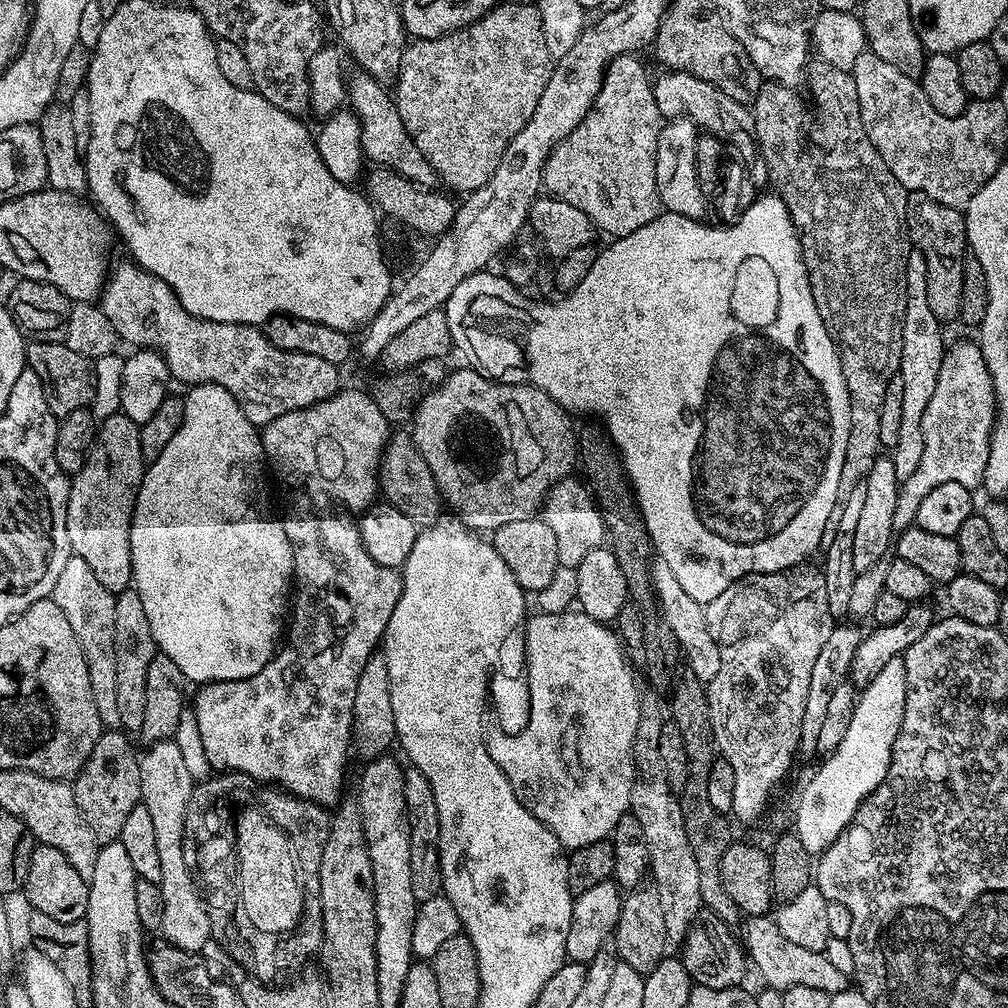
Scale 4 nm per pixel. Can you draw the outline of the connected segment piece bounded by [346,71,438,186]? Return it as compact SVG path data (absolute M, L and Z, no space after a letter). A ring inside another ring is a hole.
M357 71L356 77L347 81L348 94L347 103L351 111L355 112L360 120L359 128L362 130L361 144L364 147L365 157L373 165L381 168L388 168L397 172L402 178L421 186L432 186L437 183L438 177L430 166L430 162L414 146L414 138L406 134L406 126L402 126L402 114L398 114L398 106L395 99L390 95L389 89L383 84L369 76L367 72ZM373 160L373 161L372 161Z

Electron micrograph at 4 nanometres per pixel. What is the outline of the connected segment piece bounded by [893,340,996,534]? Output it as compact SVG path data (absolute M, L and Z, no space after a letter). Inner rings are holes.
M960 340L945 351L942 370L938 370L938 386L934 386L926 414L922 414L922 459L918 470L899 485L893 520L896 534L915 525L918 506L922 506L922 498L926 498L934 486L958 482L958 486L976 490L983 485L995 425L996 395L986 358L982 358L979 343Z

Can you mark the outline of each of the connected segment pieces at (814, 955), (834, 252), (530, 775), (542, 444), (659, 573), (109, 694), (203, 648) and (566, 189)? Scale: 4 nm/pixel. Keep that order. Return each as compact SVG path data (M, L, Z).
M771 915L749 916L743 921L744 936L742 944L746 949L747 959L756 967L758 975L769 988L781 990L790 986L810 986L813 990L826 990L829 994L845 992L850 988L850 977L842 974L826 958L823 952L805 950L786 938L782 938L782 930L778 930L775 919Z
M816 62L807 69L806 72L806 88L812 91L812 100L816 103L816 113L813 114L810 109L804 105L804 100L799 95L801 94L797 89L788 88L785 84L774 84L771 82L765 83L761 87L760 92L756 95L754 101L754 107L752 108L752 117L756 120L756 138L755 141L758 145L758 155L766 162L768 167L768 178L771 187L780 195L782 202L786 202L786 210L790 214L790 218L794 222L796 227L796 233L800 236L800 245L802 246L802 254L804 255L804 261L806 262L806 270L808 271L808 277L810 278L810 290L814 294L814 306L818 306L818 314L822 314L824 319L824 325L826 330L830 334L830 338L836 343L836 349L840 355L840 361L842 362L842 374L846 378L846 390L848 391L848 397L850 398L850 438L846 438L846 458L842 458L842 478L838 478L838 501L842 502L846 498L850 498L850 490L854 490L854 486L858 486L867 476L871 467L874 466L875 460L881 455L882 449L880 447L880 439L878 438L878 430L880 430L880 414L882 414L882 398L886 398L886 386L894 379L897 379L900 370L900 359L902 358L902 326L904 325L904 315L906 314L906 262L908 261L908 254L910 251L910 241L908 239L908 227L904 224L906 218L906 202L908 201L908 189L901 186L898 182L898 178L894 178L894 174L890 174L890 170L886 166L886 162L882 162L882 158L878 154L878 150L874 150L874 142L870 142L870 138L866 134L866 126L862 122L860 117L860 107L858 106L858 86L854 86L854 78L851 72L846 70L838 70L838 66L833 64L825 64L823 62Z
M579 610L562 613L560 620L555 620L552 616L529 615L524 627L524 638L526 675L530 692L529 724L517 736L511 737L512 752L496 750L492 752L492 757L494 762L498 762L498 766L506 774L506 778L510 778L510 786L514 786L514 794L522 802L522 806L526 806L526 810L530 810L530 814L534 814L534 818L538 818L538 822L542 822L552 831L554 838L558 838L561 848L571 850L590 846L590 842L598 842L602 837L611 837L612 828L618 826L618 818L629 815L632 807L632 787L636 781L636 763L632 751L634 750L634 734L638 732L642 699L642 691L640 692L639 686L632 684L636 680L636 672L632 669L631 662L624 657L625 645L615 631L609 625L600 624Z
M463 366L457 372L449 371L444 381L438 387L425 395L424 399L417 403L414 415L410 421L410 435L416 449L426 458L426 466L430 466L430 474L434 474L436 489L440 491L443 503L448 504L456 518L463 522L465 528L477 534L491 534L498 530L498 526L506 526L506 522L522 522L533 519L541 511L544 500L548 497L548 491L553 484L557 484L563 476L573 471L572 467L578 464L578 432L572 429L573 417L564 411L564 407L558 402L548 400L548 409L544 412L544 420L524 420L524 408L516 401L515 392L518 392L515 384L497 384L494 380L487 380L481 372L477 372L471 366Z
M656 558L651 561L650 575L662 614L670 630L674 630L674 638L680 643L683 663L688 663L687 671L700 685L707 686L718 675L718 669L722 666L722 654L714 638L710 638L710 626L706 626L704 605L694 602L694 598L686 594L686 590L678 583L678 577L670 571L670 566L666 566L664 560Z
M73 555L62 569L58 582L54 582L51 600L58 602L62 614L70 621L70 630L82 646L82 658L86 658L86 674L90 674L90 690L94 690L94 706L98 706L98 718L108 730L120 728L118 718L118 669L114 663L114 602L116 596L106 586L102 586L100 577L90 570L90 565Z
M212 383L196 384L183 399L183 422L177 434L170 438L166 449L145 469L143 482L136 495L135 510L132 511L130 526L130 558L132 559L131 587L142 598L146 618L150 618L150 634L154 638L159 652L166 654L182 670L184 680L193 680L196 686L222 682L223 680L241 680L250 678L271 662L278 651L278 645L285 631L286 613L290 608L290 589L294 584L292 574L292 544L286 538L283 523L270 516L268 492L266 490L266 461L260 432L246 418L239 402L222 386Z
M629 54L613 60L604 74L604 85L592 103L592 109L581 124L552 151L544 167L543 187L547 195L570 202L570 206L578 206L578 210L590 217L601 233L609 232L612 238L642 230L646 222L662 211L654 174L662 117L658 102L654 102L652 80L640 58L639 55Z

